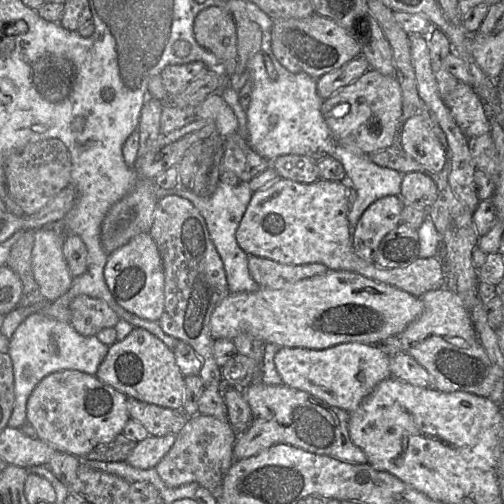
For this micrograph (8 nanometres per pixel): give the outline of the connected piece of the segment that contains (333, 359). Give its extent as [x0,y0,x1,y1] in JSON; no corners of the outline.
[274,343,391,411]

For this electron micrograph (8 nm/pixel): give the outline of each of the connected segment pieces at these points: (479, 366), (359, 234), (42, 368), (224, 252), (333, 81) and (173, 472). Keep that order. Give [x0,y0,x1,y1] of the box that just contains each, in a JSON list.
[[397,287,495,398],[352,196,404,262],[8,313,109,428],[155,181,261,293],[317,55,371,100],[155,414,236,499]]

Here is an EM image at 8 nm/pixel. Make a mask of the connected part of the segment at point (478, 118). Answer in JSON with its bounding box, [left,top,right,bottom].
[445,82,491,139]

